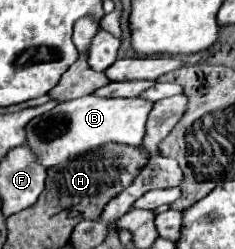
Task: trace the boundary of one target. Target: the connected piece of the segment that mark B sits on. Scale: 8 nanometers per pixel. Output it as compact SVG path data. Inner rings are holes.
M86 95L72 101L62 101L52 111L30 121L26 145L38 153L38 161L46 167L68 161L70 157L80 157L82 153L98 149L104 143L126 143L138 147L144 141L146 119L152 107L154 103L142 97Z

